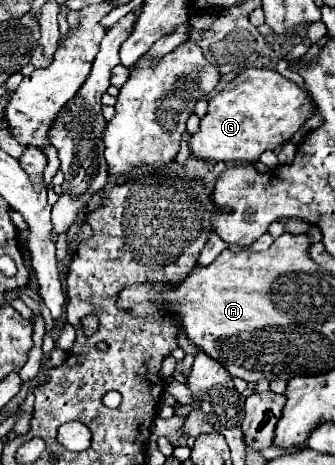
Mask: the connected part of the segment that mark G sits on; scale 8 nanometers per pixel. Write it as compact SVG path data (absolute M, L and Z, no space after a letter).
M246 69L240 75L236 75L230 83L226 83L226 87L208 101L208 113L200 119L200 131L190 135L190 151L198 159L256 163L266 149L274 151L278 145L292 139L294 133L310 117L310 111L312 101L294 81L282 77L278 71L272 69Z

